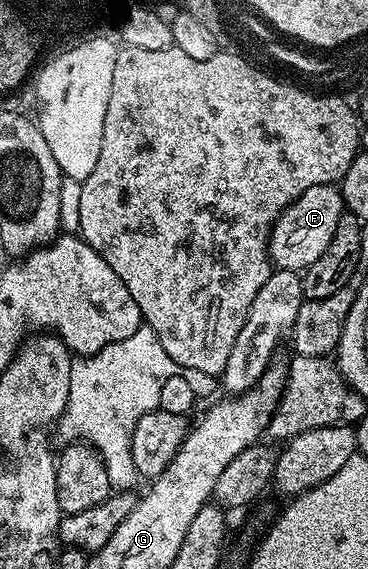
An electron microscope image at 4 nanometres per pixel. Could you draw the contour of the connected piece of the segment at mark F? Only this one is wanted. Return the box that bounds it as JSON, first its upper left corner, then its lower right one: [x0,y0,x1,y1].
[267,184,344,273]

